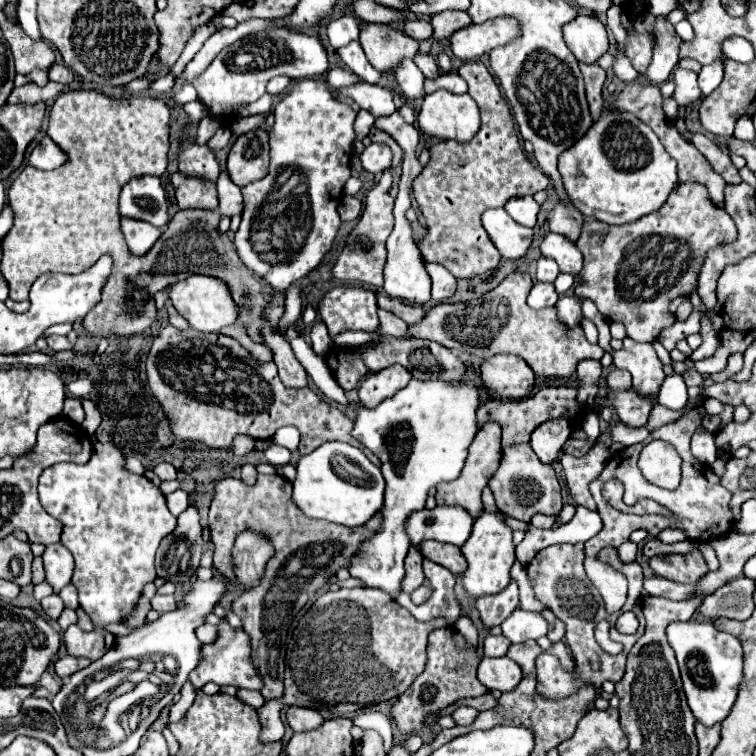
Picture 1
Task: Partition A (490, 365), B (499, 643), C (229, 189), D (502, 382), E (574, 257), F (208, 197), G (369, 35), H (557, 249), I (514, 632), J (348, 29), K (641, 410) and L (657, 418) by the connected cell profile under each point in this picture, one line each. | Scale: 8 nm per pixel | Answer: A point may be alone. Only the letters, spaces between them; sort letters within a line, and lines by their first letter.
A D
B
C
E H
F
G
I
J
K
L

